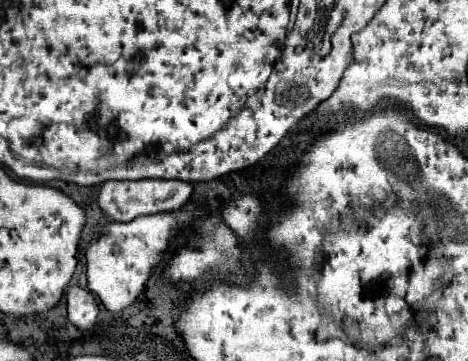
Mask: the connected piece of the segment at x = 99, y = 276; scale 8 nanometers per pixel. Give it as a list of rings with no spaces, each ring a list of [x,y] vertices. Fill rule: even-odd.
[[[187,204],[185,208],[171,214],[155,214],[151,218],[135,218],[135,222],[111,222],[101,228],[99,238],[95,238],[87,248],[87,280],[89,290],[99,296],[103,306],[109,312],[121,312],[131,306],[141,294],[151,268],[161,260],[167,250],[171,230],[183,224],[189,224],[203,210],[195,204]]]

